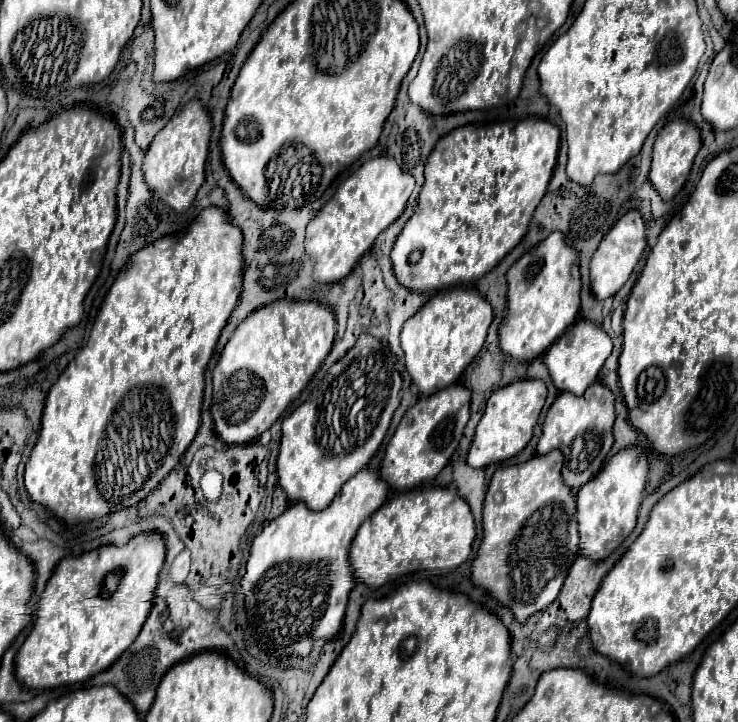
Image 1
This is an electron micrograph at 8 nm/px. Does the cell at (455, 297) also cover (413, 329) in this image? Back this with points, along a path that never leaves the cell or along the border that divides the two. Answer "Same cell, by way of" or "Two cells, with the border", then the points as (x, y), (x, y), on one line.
Same cell, by way of (428, 312), (421, 325)

